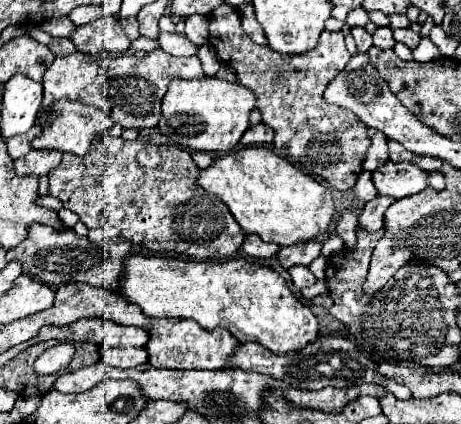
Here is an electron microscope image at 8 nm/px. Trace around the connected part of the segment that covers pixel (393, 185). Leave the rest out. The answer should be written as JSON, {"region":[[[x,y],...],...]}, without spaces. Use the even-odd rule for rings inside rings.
{"region":[[[385,163],[373,173],[373,183],[379,195],[391,195],[397,199],[421,193],[423,189],[431,187],[441,191],[445,187],[443,173],[425,173],[413,163]]]}

